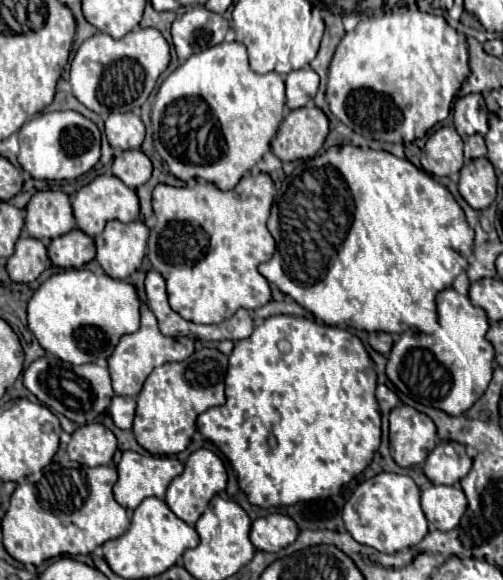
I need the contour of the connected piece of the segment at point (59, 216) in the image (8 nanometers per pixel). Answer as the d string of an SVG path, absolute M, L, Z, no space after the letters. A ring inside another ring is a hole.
M36 191L26 205L26 231L34 239L56 239L74 225L70 199L62 191Z

